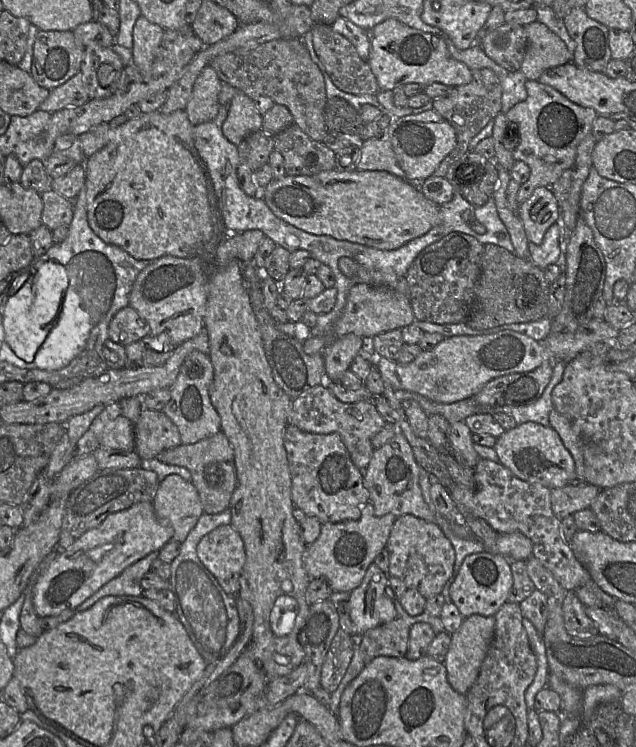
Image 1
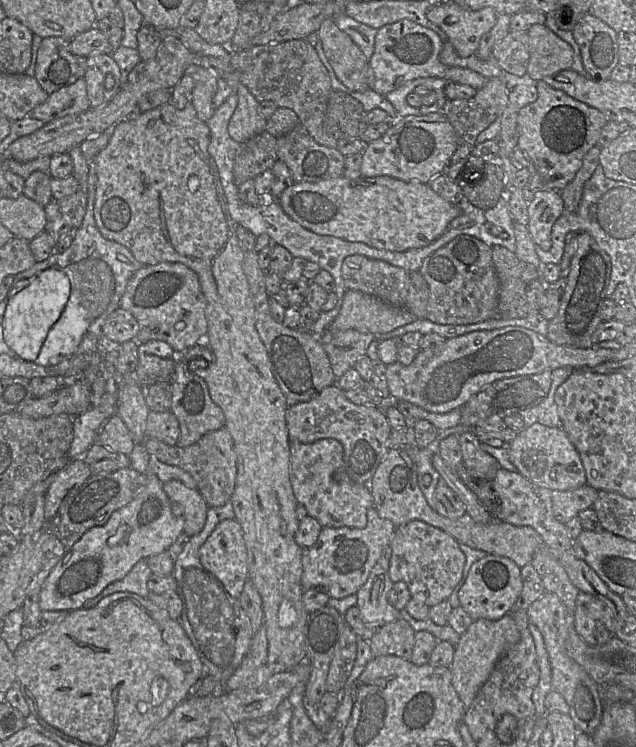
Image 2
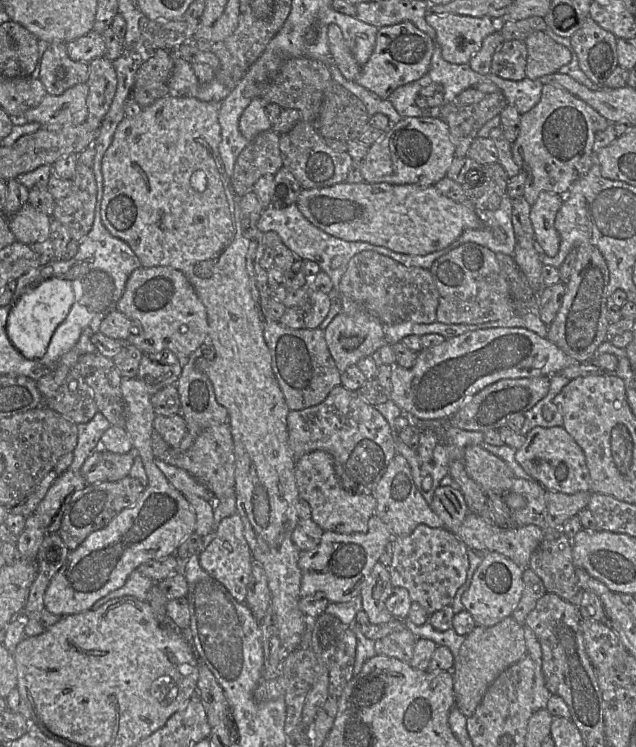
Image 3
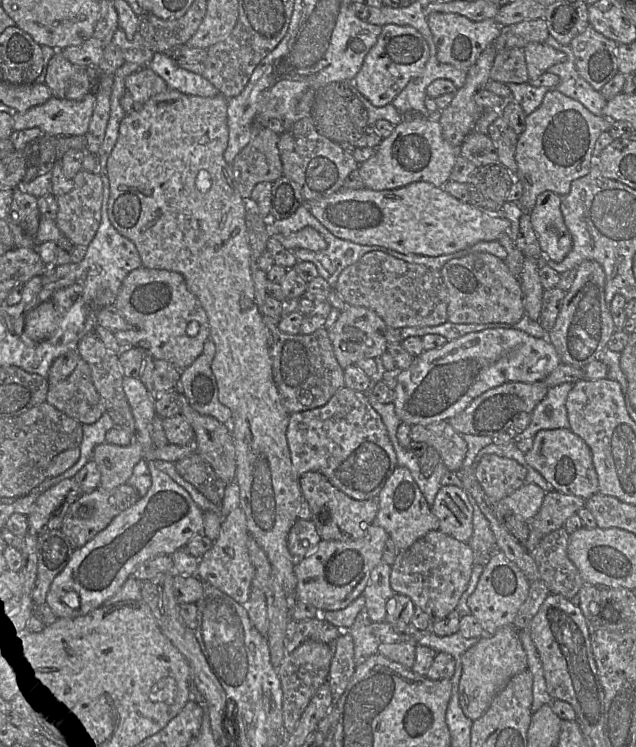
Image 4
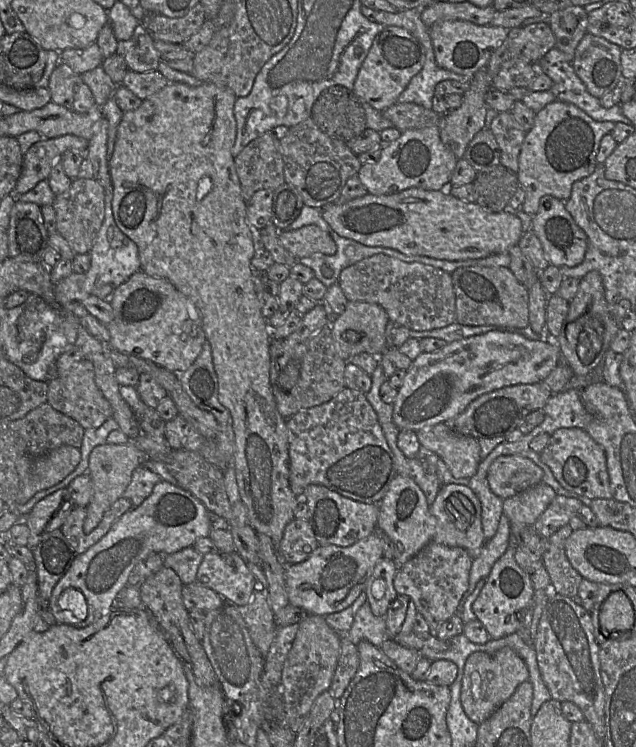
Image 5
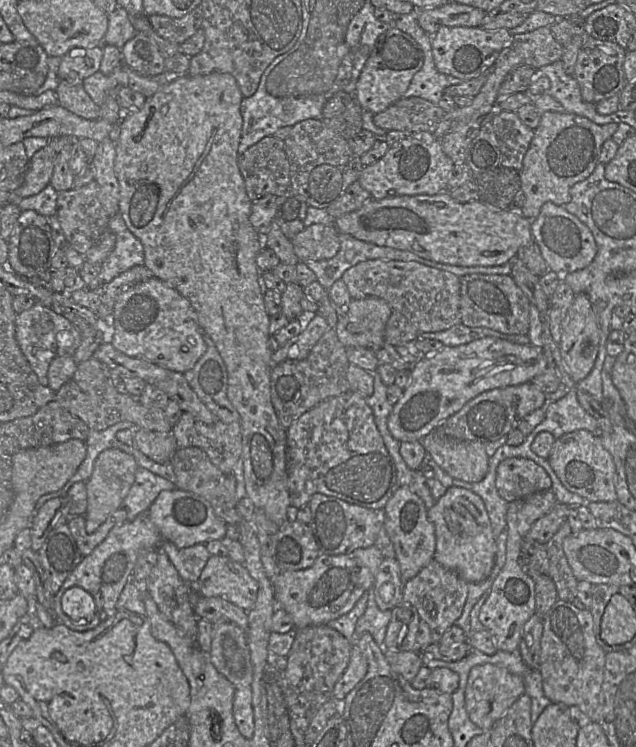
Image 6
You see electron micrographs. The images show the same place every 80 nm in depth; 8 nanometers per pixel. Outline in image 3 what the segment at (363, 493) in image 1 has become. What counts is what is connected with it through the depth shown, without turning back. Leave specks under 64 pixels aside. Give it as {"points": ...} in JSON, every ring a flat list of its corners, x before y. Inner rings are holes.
{"points":[[315,450,299,458,294,467,295,483,301,500,307,502,311,509,311,519,323,530,342,534,365,533,368,521,376,512,376,499,370,495,351,494,345,491,335,474,332,455,322,450]]}

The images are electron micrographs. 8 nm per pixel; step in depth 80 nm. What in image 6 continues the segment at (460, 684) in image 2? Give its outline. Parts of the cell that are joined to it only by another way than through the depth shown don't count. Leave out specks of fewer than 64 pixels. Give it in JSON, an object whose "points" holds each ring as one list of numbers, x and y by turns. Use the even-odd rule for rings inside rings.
{"points":[[492,664,477,665,469,672,464,694,465,708,475,725,483,730,489,730,523,694,524,684,519,676]]}

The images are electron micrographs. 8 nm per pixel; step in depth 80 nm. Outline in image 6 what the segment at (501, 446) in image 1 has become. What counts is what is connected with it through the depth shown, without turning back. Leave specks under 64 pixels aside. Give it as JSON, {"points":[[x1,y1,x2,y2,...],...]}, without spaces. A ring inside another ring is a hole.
{"points":[[577,430,564,434,554,442,548,462,561,483,572,493,590,502,612,502,617,500,617,473,611,454,603,446,598,433]]}

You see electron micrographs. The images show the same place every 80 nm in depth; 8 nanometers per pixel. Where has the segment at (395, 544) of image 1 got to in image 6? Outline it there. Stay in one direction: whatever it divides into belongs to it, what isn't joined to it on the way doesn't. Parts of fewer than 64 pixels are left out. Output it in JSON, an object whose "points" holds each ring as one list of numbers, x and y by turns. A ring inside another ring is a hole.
{"points":[[434,559,412,579,404,583,403,601,414,606,420,620,424,621,431,633,433,643,440,643,444,633,461,616,468,594,468,583,456,572,440,565]]}

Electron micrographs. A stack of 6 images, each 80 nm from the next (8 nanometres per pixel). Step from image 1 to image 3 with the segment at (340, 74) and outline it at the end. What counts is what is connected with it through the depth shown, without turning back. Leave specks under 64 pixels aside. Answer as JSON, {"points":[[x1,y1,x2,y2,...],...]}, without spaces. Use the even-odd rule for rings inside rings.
{"points":[[330,24,327,29,327,36,332,62,339,69,343,77,349,81,356,82,362,66,354,59,339,26]]}

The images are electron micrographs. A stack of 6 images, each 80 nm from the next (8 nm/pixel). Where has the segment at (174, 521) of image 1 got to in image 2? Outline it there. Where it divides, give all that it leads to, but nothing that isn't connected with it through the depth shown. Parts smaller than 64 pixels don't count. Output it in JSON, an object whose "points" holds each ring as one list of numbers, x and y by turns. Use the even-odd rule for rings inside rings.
{"points":[[179,480,163,483,163,490,172,503,173,513,184,518,183,534,192,537,204,527,209,506,197,489,186,487]]}

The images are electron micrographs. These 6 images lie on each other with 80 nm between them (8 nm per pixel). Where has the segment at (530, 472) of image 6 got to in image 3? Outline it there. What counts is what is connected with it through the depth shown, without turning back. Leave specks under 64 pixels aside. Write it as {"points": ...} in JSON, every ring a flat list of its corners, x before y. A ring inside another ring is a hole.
{"points":[[469,445,465,449,464,462,468,474,482,490,491,490,502,496,510,492,516,477,501,458,480,445]]}

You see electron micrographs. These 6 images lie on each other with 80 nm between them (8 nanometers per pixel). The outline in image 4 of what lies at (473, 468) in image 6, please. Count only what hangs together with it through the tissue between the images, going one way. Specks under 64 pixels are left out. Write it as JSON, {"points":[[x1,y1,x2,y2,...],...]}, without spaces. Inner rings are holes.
{"points":[[448,421,412,425,410,438,435,448,449,471,458,472,463,467,467,443]]}

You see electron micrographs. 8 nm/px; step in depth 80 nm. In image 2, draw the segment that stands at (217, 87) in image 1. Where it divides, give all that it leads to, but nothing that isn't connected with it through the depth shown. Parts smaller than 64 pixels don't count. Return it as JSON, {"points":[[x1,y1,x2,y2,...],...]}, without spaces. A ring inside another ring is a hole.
{"points":[[189,65,185,70,194,79,194,88,190,104,194,107,199,119,206,122,215,113,213,97,217,91,218,77,213,68,200,65]]}

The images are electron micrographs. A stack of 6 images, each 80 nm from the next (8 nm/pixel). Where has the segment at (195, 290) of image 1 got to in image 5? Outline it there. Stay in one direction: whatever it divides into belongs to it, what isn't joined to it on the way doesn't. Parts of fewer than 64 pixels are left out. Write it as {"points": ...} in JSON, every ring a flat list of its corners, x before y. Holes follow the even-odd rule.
{"points":[[142,270,130,276,118,286,109,298,114,310,114,319,107,326,113,349,129,355,135,355,175,373,183,373,202,352,206,335,203,320,195,304,167,279,152,277]]}

